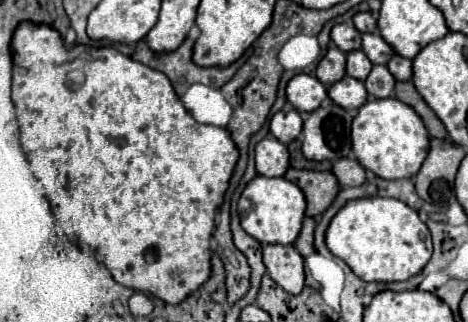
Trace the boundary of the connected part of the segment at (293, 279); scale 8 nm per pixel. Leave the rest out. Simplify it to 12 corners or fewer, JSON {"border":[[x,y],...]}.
{"border":[[265,246],[271,278],[289,294],[305,288],[305,262],[295,246]]}

